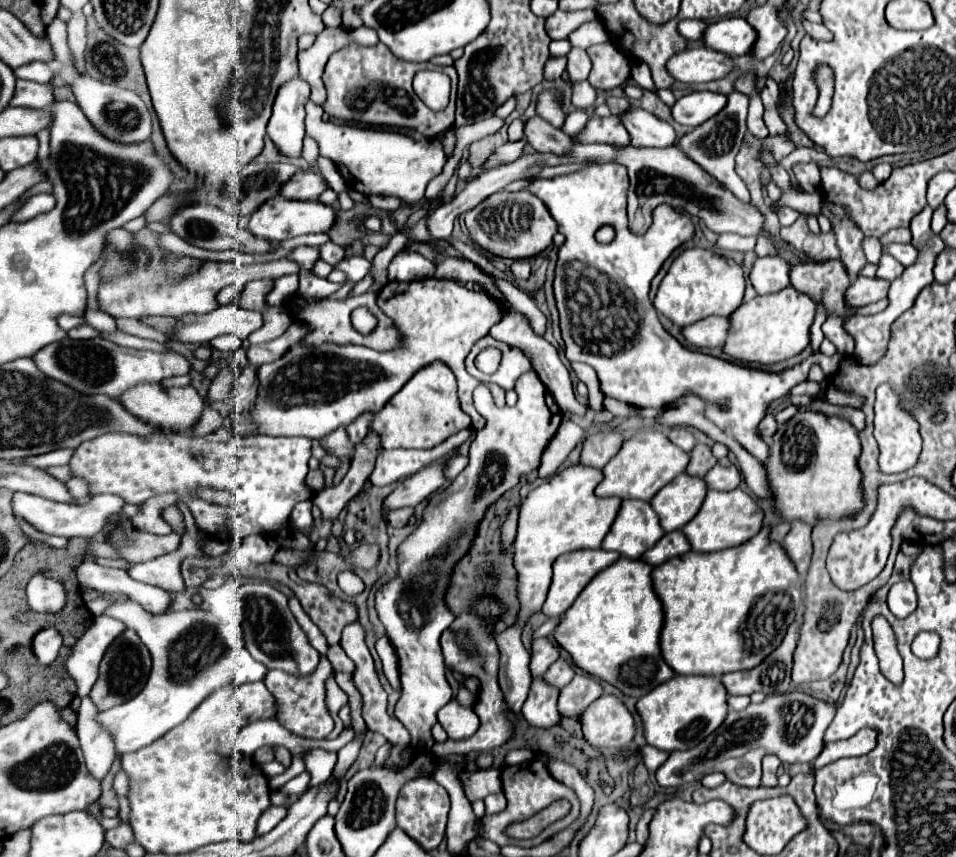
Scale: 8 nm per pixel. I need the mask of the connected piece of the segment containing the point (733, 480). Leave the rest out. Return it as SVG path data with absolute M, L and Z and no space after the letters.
M722 458L706 474L704 480L706 480L708 488L712 488L712 490L734 490L734 488L738 488L742 476L740 476L740 470L728 458Z

